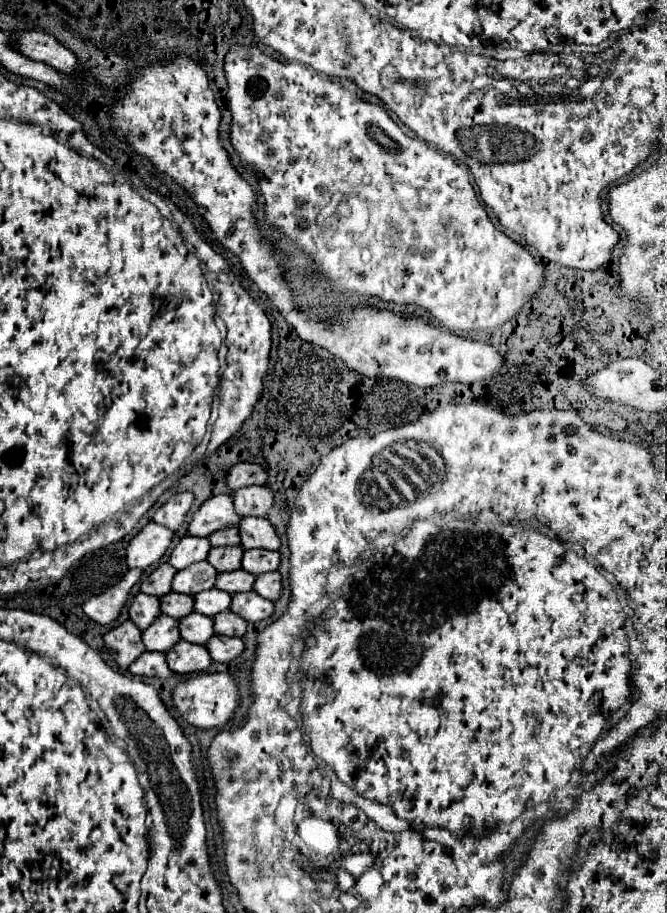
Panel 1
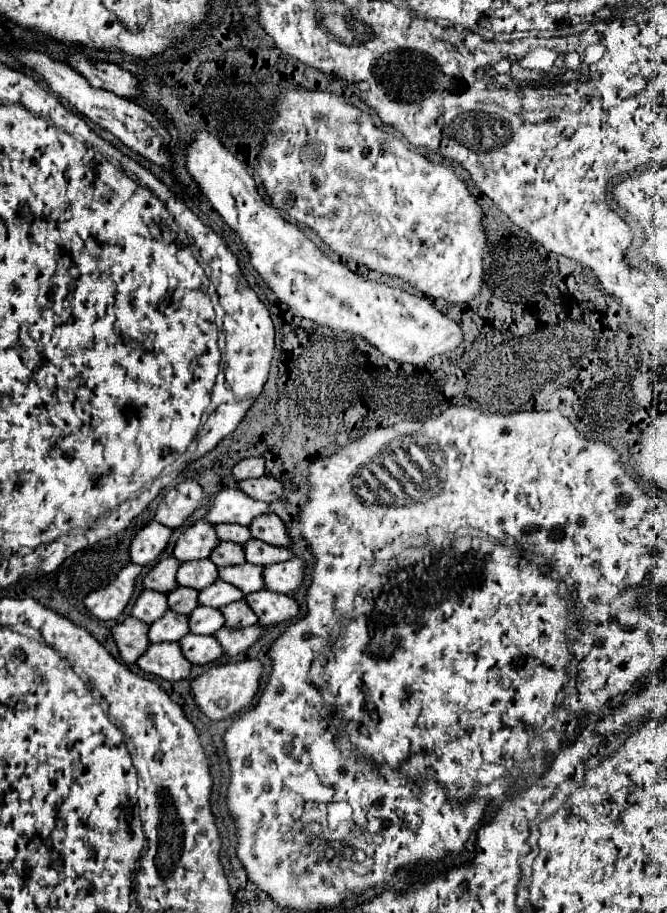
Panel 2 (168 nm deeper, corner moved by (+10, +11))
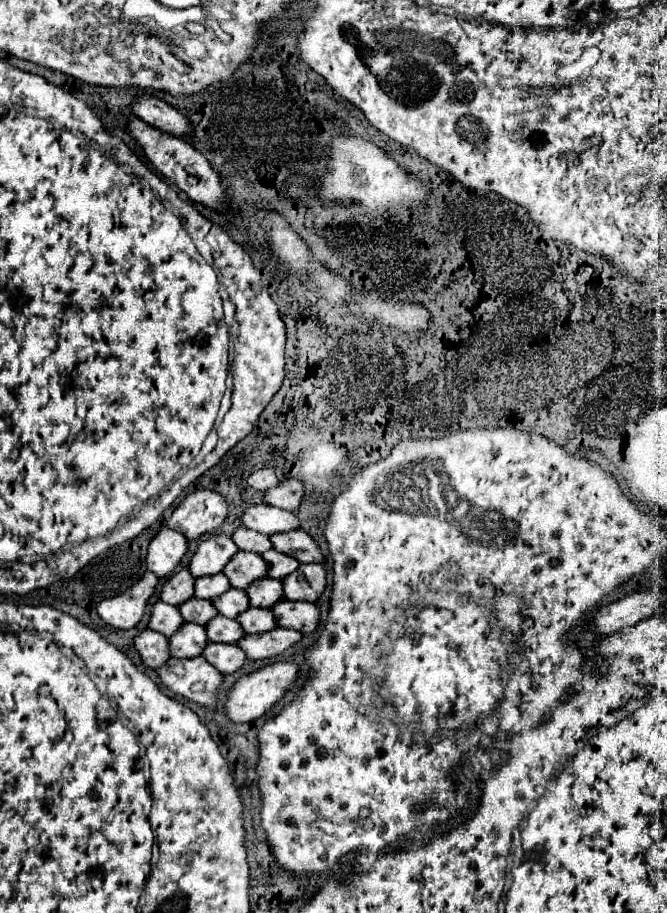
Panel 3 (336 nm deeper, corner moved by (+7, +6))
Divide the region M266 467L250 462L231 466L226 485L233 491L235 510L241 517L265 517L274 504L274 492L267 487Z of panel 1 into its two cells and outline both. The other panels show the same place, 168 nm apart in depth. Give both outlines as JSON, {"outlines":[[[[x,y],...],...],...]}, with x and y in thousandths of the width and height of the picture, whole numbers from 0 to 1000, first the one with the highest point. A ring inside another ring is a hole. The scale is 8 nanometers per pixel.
{"outlines":[[[[358,506],[346,510],[339,521],[340,533],[354,539],[370,532],[400,531],[402,518],[399,512],[375,506]]],[[[400,531],[358,535],[348,545],[361,566],[397,566],[411,552],[411,539]]]]}

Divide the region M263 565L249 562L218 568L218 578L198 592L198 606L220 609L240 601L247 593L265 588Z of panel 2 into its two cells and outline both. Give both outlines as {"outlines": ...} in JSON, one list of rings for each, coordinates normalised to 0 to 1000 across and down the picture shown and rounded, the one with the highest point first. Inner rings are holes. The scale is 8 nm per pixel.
{"outlines":[[[[373,616],[360,619],[346,619],[342,622],[327,622],[327,633],[357,643],[364,652],[385,648],[397,644],[394,619]]],[[[325,633],[318,641],[298,646],[297,664],[330,667],[330,665],[351,660],[351,658],[360,658],[363,654],[366,652],[357,643]]]]}

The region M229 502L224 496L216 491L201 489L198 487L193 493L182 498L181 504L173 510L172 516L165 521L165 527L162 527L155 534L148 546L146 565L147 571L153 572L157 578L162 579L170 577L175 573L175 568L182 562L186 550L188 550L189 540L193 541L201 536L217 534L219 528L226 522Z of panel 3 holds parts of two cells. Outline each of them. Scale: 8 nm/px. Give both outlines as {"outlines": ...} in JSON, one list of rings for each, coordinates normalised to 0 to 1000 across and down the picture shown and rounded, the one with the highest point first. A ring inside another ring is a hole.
{"outlines":[[[[297,533],[273,545],[271,552],[247,571],[249,577],[270,583],[282,591],[325,585],[339,572],[343,550],[324,538]]],[[[243,577],[222,598],[220,625],[229,627],[238,634],[259,630],[282,602],[282,594],[270,583]]]]}

